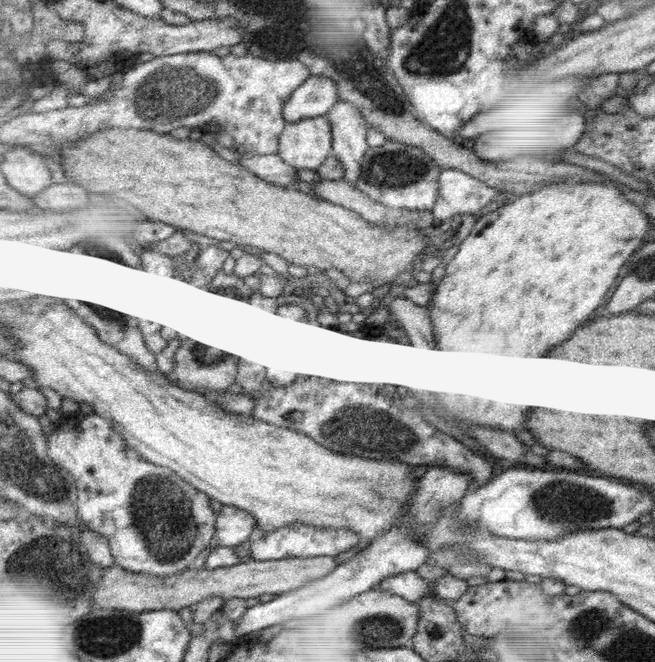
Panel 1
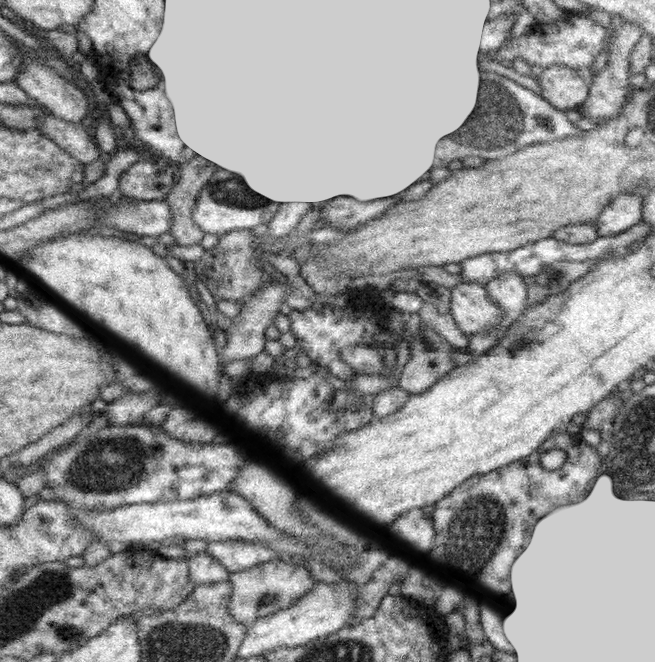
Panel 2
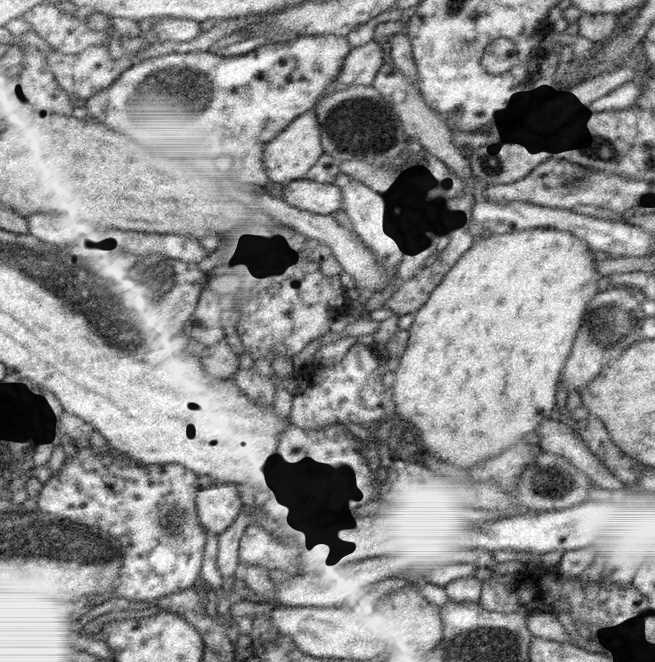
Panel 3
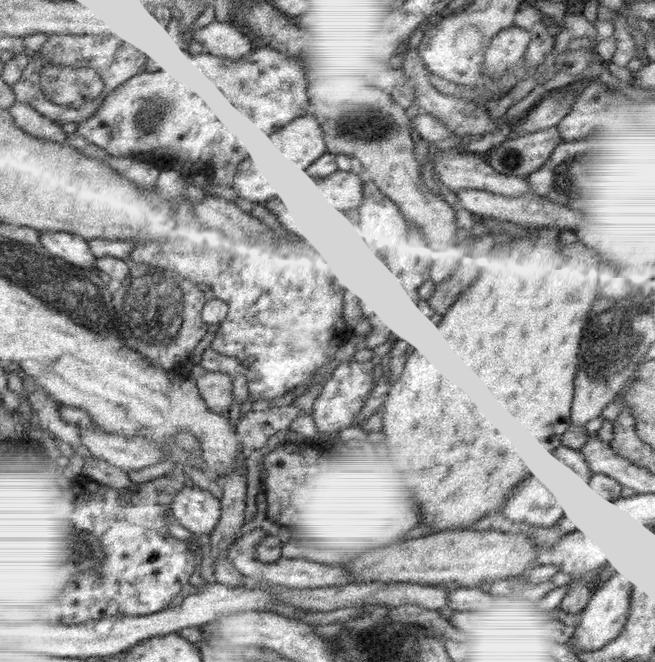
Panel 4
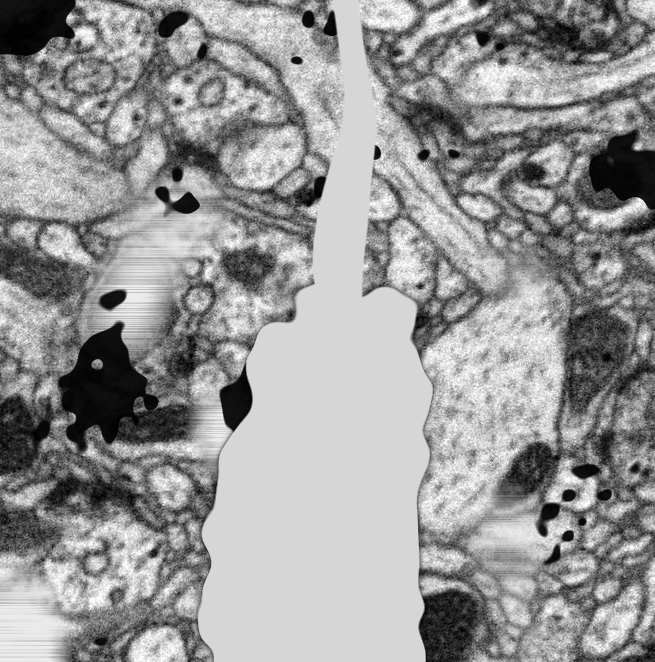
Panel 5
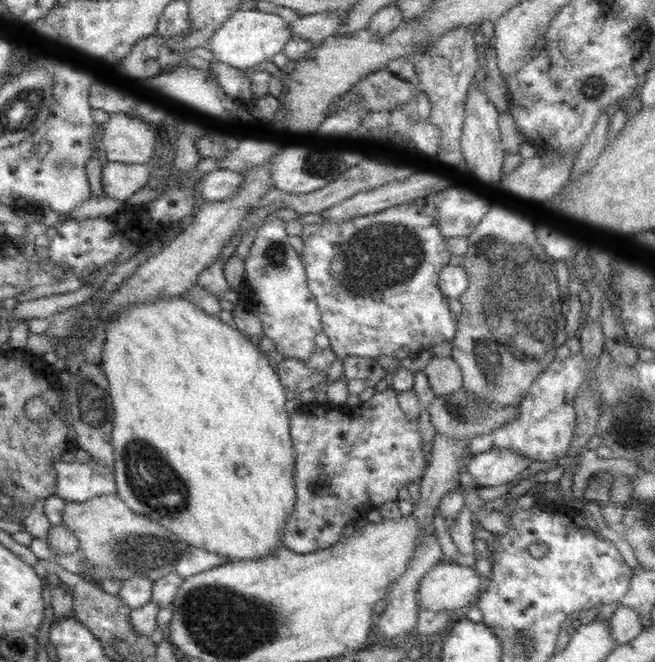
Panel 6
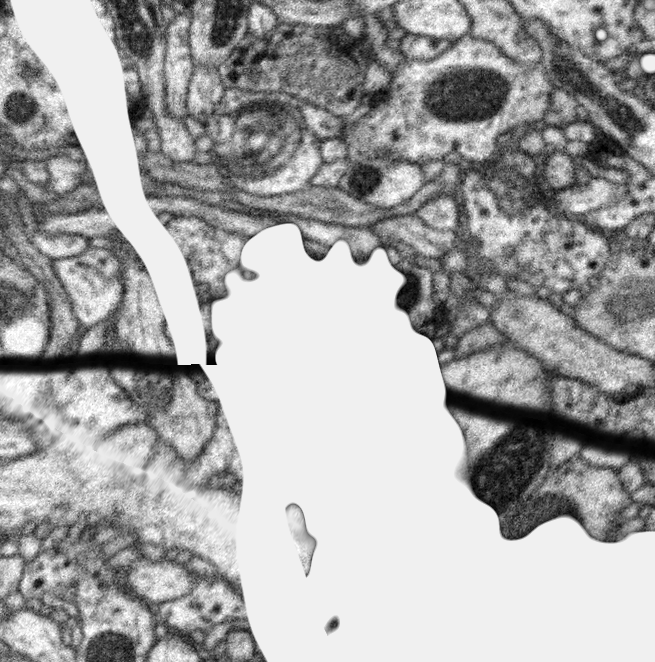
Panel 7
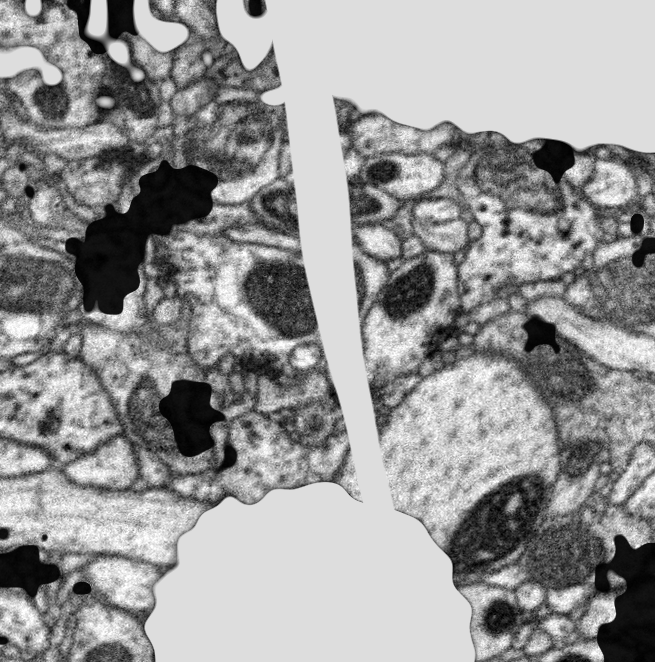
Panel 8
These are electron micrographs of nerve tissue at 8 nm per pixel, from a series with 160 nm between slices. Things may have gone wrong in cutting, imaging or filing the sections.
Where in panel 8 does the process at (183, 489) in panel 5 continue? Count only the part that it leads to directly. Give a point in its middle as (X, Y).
(115, 467)

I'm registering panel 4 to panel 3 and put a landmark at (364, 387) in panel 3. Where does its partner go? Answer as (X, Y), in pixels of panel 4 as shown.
(366, 409)

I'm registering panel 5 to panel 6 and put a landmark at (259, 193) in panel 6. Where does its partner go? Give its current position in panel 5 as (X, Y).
(426, 213)

